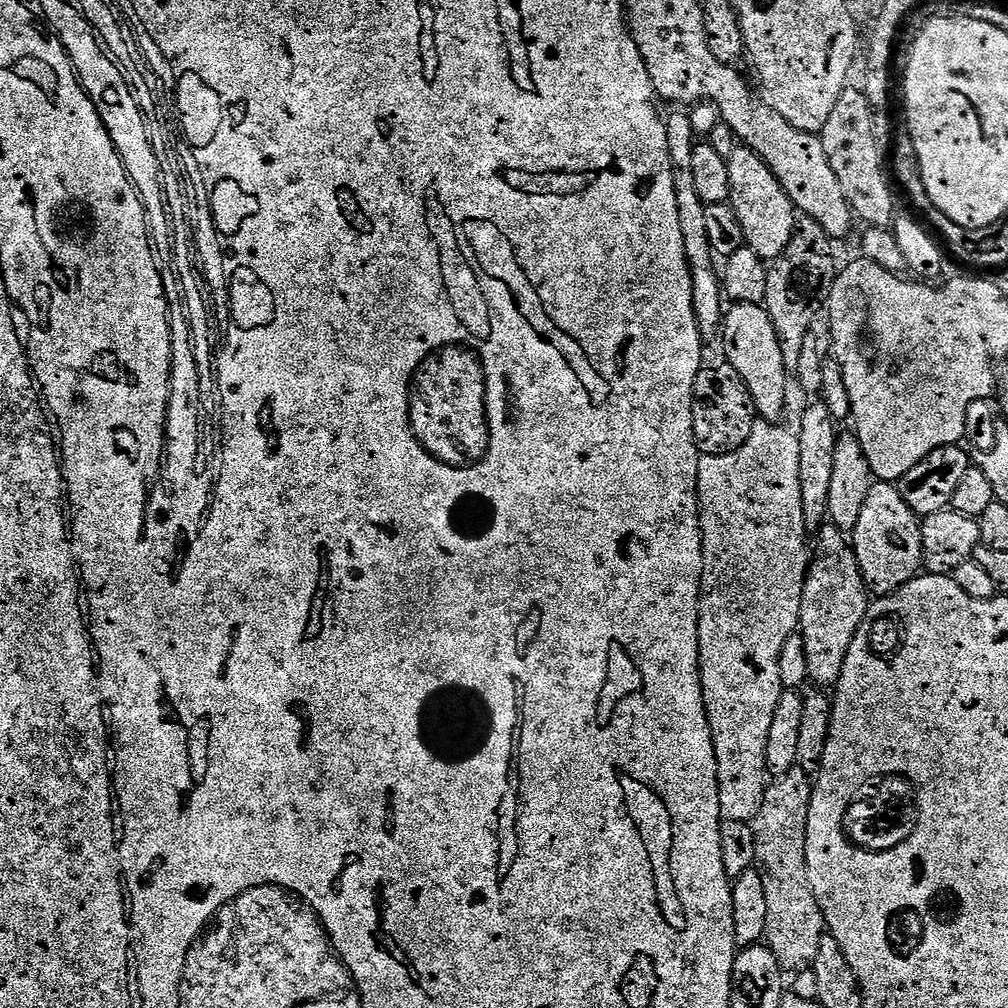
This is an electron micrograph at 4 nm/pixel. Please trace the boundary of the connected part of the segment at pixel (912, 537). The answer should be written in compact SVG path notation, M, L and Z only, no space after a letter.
M873 483L870 494L866 494L866 506L862 506L862 514L850 536L864 583L868 585L873 597L879 598L897 592L903 584L921 575L924 547L920 525L921 521L910 510L895 483Z

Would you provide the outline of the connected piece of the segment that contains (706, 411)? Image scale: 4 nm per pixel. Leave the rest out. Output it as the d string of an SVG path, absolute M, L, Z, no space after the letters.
M721 364L703 367L695 380L695 398L692 401L695 442L703 456L721 456L740 449L758 422L756 407L745 380L730 364Z

